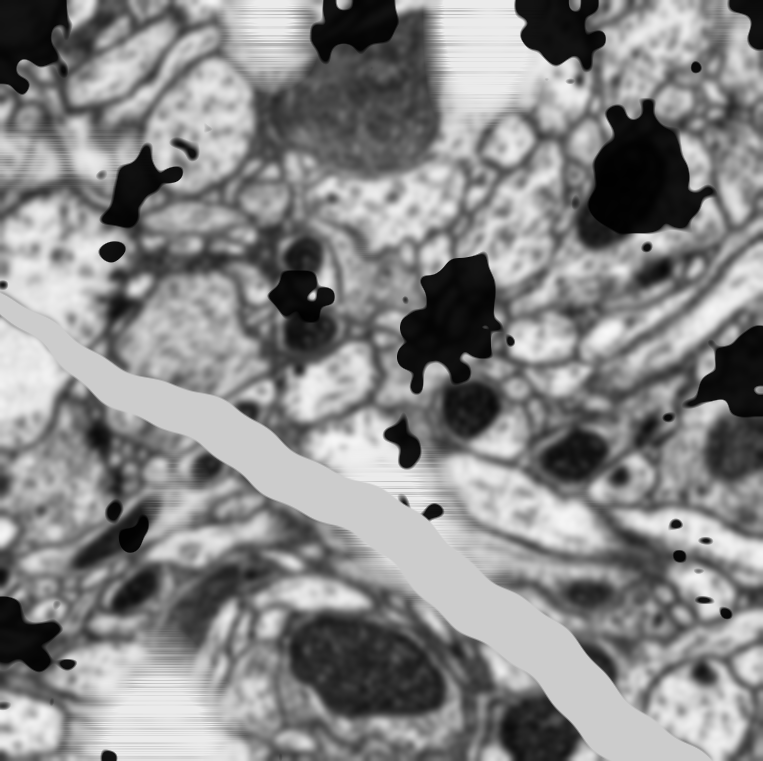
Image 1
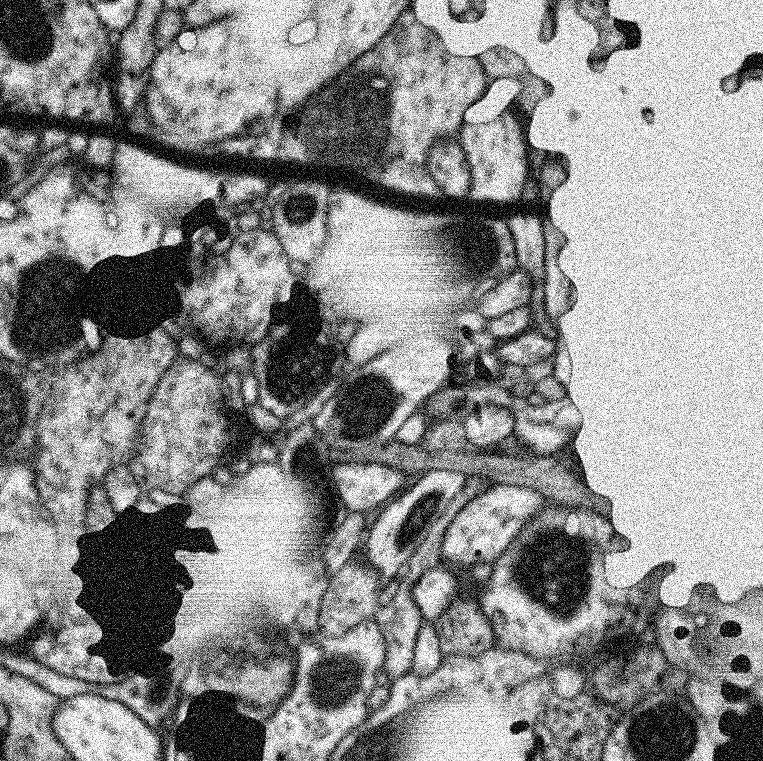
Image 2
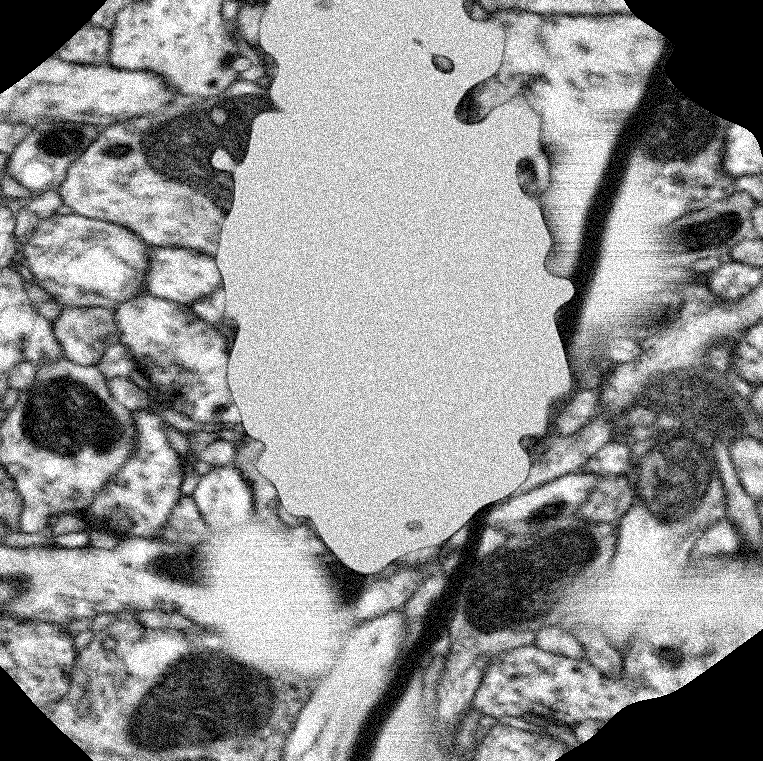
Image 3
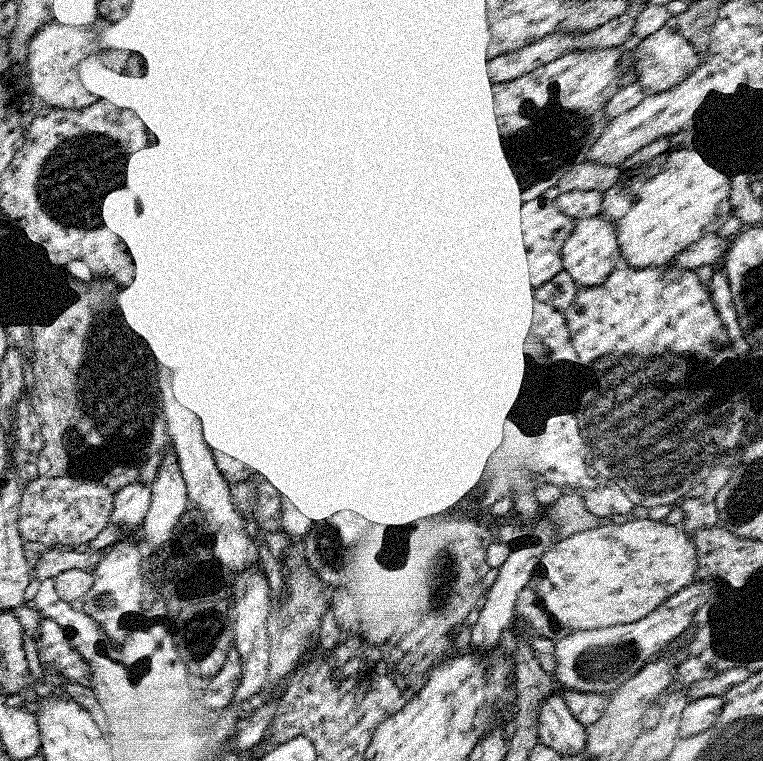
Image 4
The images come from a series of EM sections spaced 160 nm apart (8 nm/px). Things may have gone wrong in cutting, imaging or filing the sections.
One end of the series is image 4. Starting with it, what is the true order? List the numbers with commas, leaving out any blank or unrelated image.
4, 1, 3, 2

